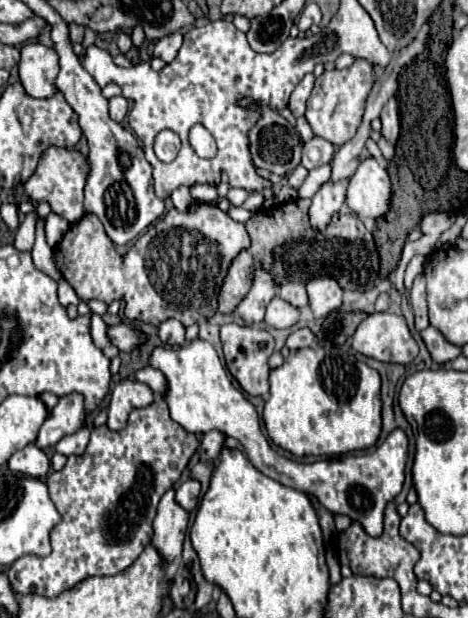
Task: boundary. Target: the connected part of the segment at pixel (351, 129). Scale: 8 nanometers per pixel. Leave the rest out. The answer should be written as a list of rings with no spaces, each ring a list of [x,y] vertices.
[[[355,59],[353,65],[347,69],[325,71],[321,77],[317,77],[305,111],[305,119],[311,125],[313,133],[337,147],[353,139],[357,127],[361,125],[371,85],[373,85],[373,67],[365,59]]]

